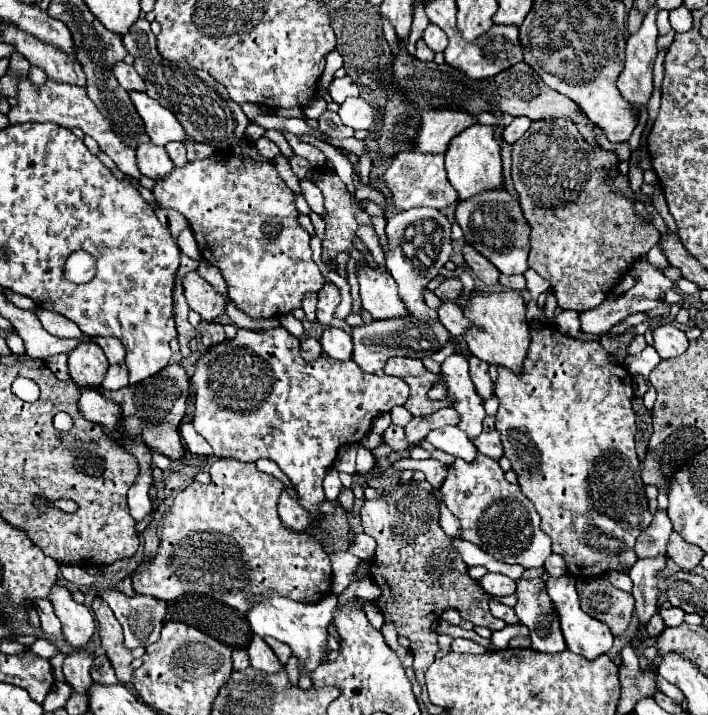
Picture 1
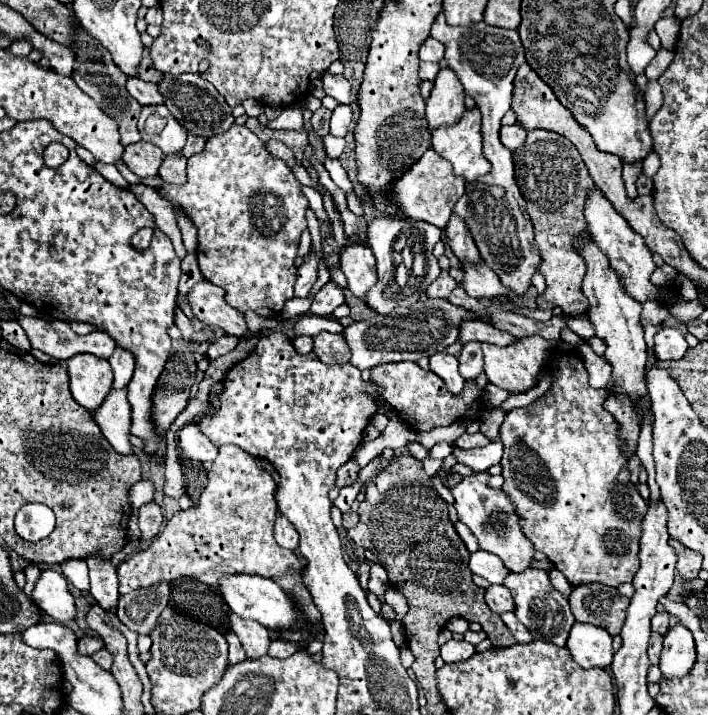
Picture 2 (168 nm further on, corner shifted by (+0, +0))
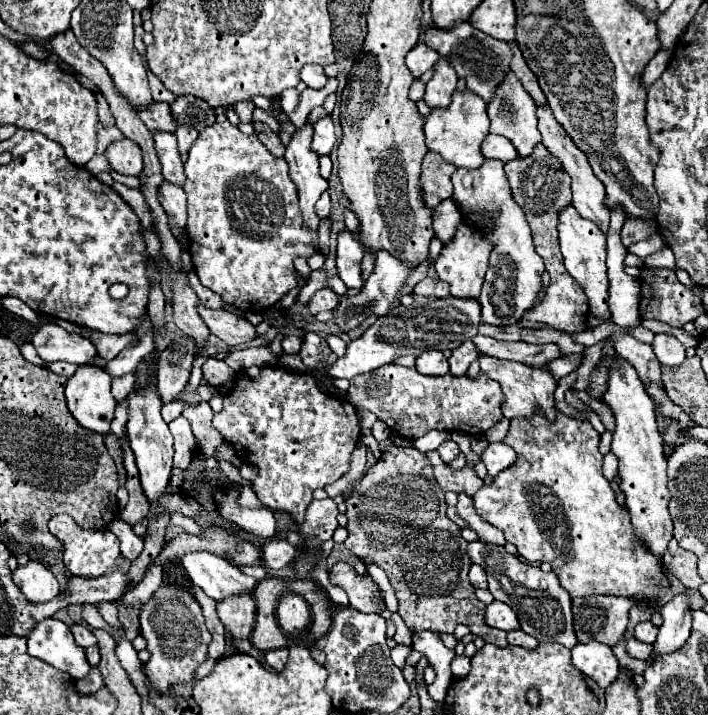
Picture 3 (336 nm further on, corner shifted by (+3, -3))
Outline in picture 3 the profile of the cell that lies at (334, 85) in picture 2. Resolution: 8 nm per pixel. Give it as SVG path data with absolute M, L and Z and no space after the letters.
M308 65L308 67L304 67L304 71L300 71L300 77L302 77L302 81L308 85L308 87L312 87L312 89L322 89L324 85L326 85L326 75L324 75L324 71L322 71L322 67L316 67L316 65Z

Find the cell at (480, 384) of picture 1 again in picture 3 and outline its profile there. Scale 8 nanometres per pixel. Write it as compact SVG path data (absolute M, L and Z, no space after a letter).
M464 341L460 347L456 347L456 349L452 351L452 357L448 359L448 363L450 363L450 373L456 375L456 377L464 375L464 373L468 371L470 363L478 359L478 355L480 355L480 353L478 353L476 345L474 345L472 341Z

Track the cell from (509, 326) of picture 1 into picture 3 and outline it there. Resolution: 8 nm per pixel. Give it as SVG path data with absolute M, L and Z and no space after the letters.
M480 355L478 361L480 361L480 371L486 373L490 379L494 379L494 381L498 381L502 385L502 393L504 393L502 415L504 417L508 417L508 419L514 419L514 417L530 419L534 415L534 411L540 407L544 411L544 415L554 419L554 415L556 415L556 409L554 409L554 389L556 389L556 383L554 383L552 375L548 375L540 367L530 367L530 365L518 363L518 361L496 359L496 357L490 357L490 355Z

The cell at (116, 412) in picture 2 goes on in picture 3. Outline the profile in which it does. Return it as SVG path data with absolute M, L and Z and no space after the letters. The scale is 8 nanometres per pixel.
M134 373L126 375L124 379L112 379L112 395L114 395L114 399L118 403L124 401L126 395L128 395L128 391L132 391L134 383L136 383L136 375Z

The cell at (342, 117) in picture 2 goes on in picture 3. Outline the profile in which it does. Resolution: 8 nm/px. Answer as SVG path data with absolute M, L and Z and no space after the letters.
M326 115L324 119L320 119L320 121L314 125L312 149L314 149L318 155L324 155L324 153L330 153L330 151L332 151L334 143L336 143L334 123L332 123L332 117Z

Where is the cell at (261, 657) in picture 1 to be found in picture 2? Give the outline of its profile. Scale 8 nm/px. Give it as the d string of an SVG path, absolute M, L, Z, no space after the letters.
M227 612L229 626L239 636L243 650L249 658L259 658L267 654L267 646L271 644L271 632L263 628L261 624L255 624L255 620L243 620L241 616L235 616L233 612Z

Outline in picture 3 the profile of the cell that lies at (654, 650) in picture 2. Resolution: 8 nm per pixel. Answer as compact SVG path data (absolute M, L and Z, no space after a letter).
M632 637L626 643L626 651L634 659L648 659L652 655L652 645L650 643L642 643L642 641L638 641L638 639Z

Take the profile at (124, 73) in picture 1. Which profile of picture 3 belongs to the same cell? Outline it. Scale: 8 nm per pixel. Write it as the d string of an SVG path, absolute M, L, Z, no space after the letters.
M152 101L152 105L148 105L144 111L138 111L138 115L150 131L154 131L154 129L176 131L176 123L172 123L172 113L170 113L168 103Z

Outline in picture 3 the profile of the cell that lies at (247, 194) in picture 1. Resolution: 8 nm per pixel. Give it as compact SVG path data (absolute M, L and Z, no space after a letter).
M224 121L210 125L198 135L192 151L188 153L184 173L184 191L188 195L188 251L200 283L218 293L224 303L240 311L264 313L272 309L296 287L294 257L312 255L312 243L308 243L308 235L302 231L296 187L292 187L288 163L272 157L256 135L244 135L230 121Z

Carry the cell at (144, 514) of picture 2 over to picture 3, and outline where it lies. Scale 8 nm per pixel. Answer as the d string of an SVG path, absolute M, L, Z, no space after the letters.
M124 439L124 467L128 471L128 483L126 483L126 489L130 493L130 501L128 505L122 509L122 519L128 523L128 525L136 525L138 521L144 521L146 515L150 513L150 501L146 499L144 495L144 489L142 489L142 483L140 483L140 473L138 473L138 467L136 467L136 461L134 461L134 453L130 451L126 439Z

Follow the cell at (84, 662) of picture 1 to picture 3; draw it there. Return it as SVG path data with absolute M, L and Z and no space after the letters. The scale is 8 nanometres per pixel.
M74 625L72 629L72 635L74 635L74 639L76 639L76 645L80 645L80 647L92 647L92 645L96 645L96 637L92 635L92 631L88 629L88 627L82 627L82 625Z

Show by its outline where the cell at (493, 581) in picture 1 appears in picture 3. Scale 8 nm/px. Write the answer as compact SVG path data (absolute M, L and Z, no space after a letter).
M492 601L490 605L486 605L486 623L490 627L496 627L502 631L512 631L512 629L520 627L516 613L500 601Z

